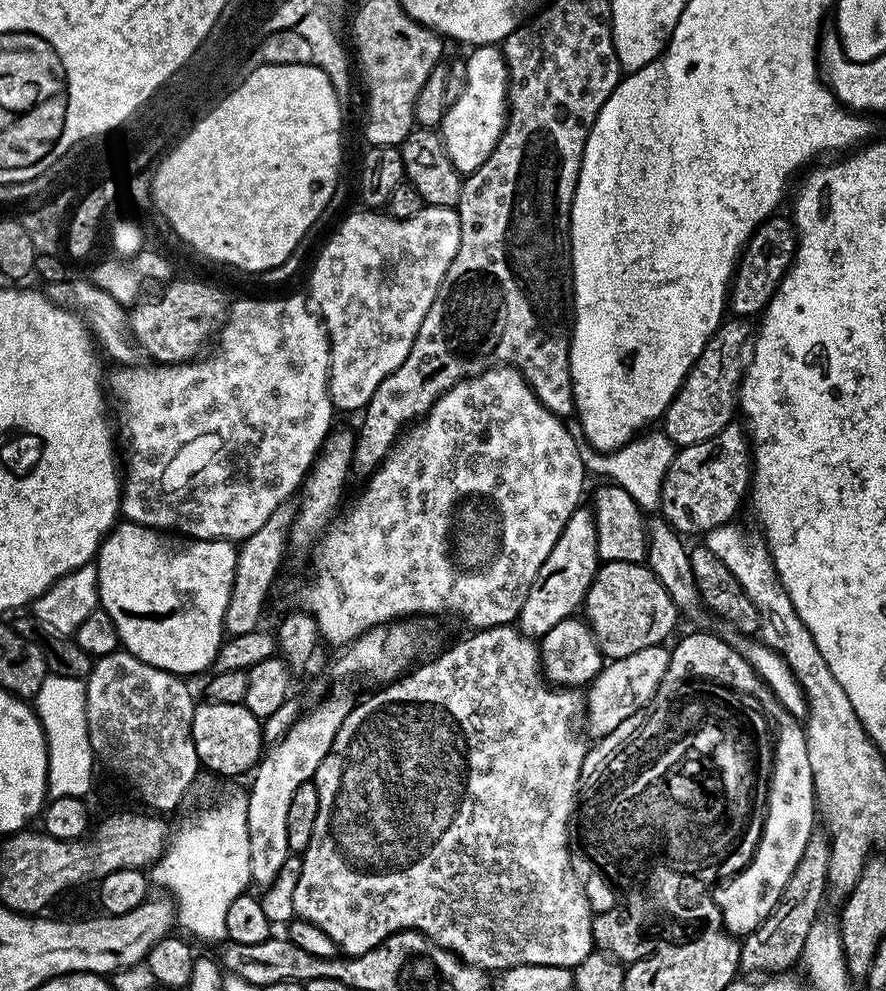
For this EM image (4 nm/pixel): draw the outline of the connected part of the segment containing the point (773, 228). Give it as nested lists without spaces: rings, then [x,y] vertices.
[[[774,214],[769,220],[756,228],[756,232],[748,240],[747,245],[738,261],[738,267],[730,285],[730,295],[727,307],[736,318],[756,318],[761,315],[774,294],[780,288],[782,278],[792,268],[796,258],[796,226],[791,219],[781,214]]]

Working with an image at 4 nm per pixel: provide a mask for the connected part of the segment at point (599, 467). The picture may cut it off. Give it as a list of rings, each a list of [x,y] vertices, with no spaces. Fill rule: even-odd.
[[[663,431],[651,432],[637,435],[621,448],[617,448],[615,452],[598,450],[589,440],[583,438],[576,441],[578,458],[582,458],[585,473],[592,475],[593,472],[596,476],[604,476],[600,478],[607,478],[622,490],[626,490],[626,494],[630,494],[630,498],[638,502],[641,510],[659,509],[662,482],[666,478],[666,470],[670,462],[676,457],[678,451],[677,445],[673,444],[671,438],[664,435]]]

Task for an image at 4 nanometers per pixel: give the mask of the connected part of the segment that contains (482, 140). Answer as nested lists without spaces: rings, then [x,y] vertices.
[[[482,44],[471,49],[466,56],[466,90],[458,99],[451,101],[439,133],[444,140],[450,160],[462,174],[471,174],[490,158],[498,138],[502,138],[504,125],[508,119],[508,63],[499,47]]]

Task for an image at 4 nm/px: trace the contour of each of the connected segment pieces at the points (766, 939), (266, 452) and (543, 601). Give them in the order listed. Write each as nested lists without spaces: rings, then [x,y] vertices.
[[[815,831],[809,839],[803,858],[787,883],[780,903],[758,930],[743,937],[740,947],[740,969],[743,973],[782,974],[789,971],[789,967],[794,965],[798,958],[803,957],[810,927],[820,914],[822,898],[825,892],[828,892],[831,854],[831,837],[825,831]]]
[[[288,296],[285,300],[240,300],[237,304],[233,303],[229,307],[227,317],[224,321],[224,327],[218,333],[218,344],[220,340],[220,349],[213,356],[205,355],[203,358],[197,358],[190,364],[161,364],[157,363],[156,368],[144,368],[145,366],[116,366],[113,372],[106,376],[106,388],[116,399],[116,408],[114,404],[114,420],[118,425],[118,432],[125,436],[124,444],[122,440],[122,495],[120,497],[120,511],[125,521],[141,524],[147,528],[155,528],[157,530],[173,530],[177,528],[177,533],[183,534],[185,537],[193,540],[230,540],[233,542],[243,542],[246,538],[250,538],[250,534],[254,534],[254,530],[258,530],[262,526],[262,522],[266,522],[266,518],[270,518],[270,514],[274,514],[274,510],[278,510],[278,506],[285,503],[289,499],[288,496],[292,491],[299,489],[303,485],[319,451],[324,447],[325,440],[328,439],[333,431],[332,412],[334,413],[334,405],[332,396],[328,393],[328,373],[332,371],[332,348],[328,345],[328,330],[324,327],[323,320],[310,307],[309,301],[303,300],[300,296]]]
[[[587,506],[576,508],[558,542],[554,544],[554,550],[550,550],[550,558],[542,562],[542,570],[538,570],[536,580],[530,586],[530,594],[526,594],[526,602],[522,602],[518,627],[524,635],[533,638],[542,637],[550,630],[554,630],[558,622],[581,611],[586,594],[602,563],[597,546],[596,518],[593,509]]]

